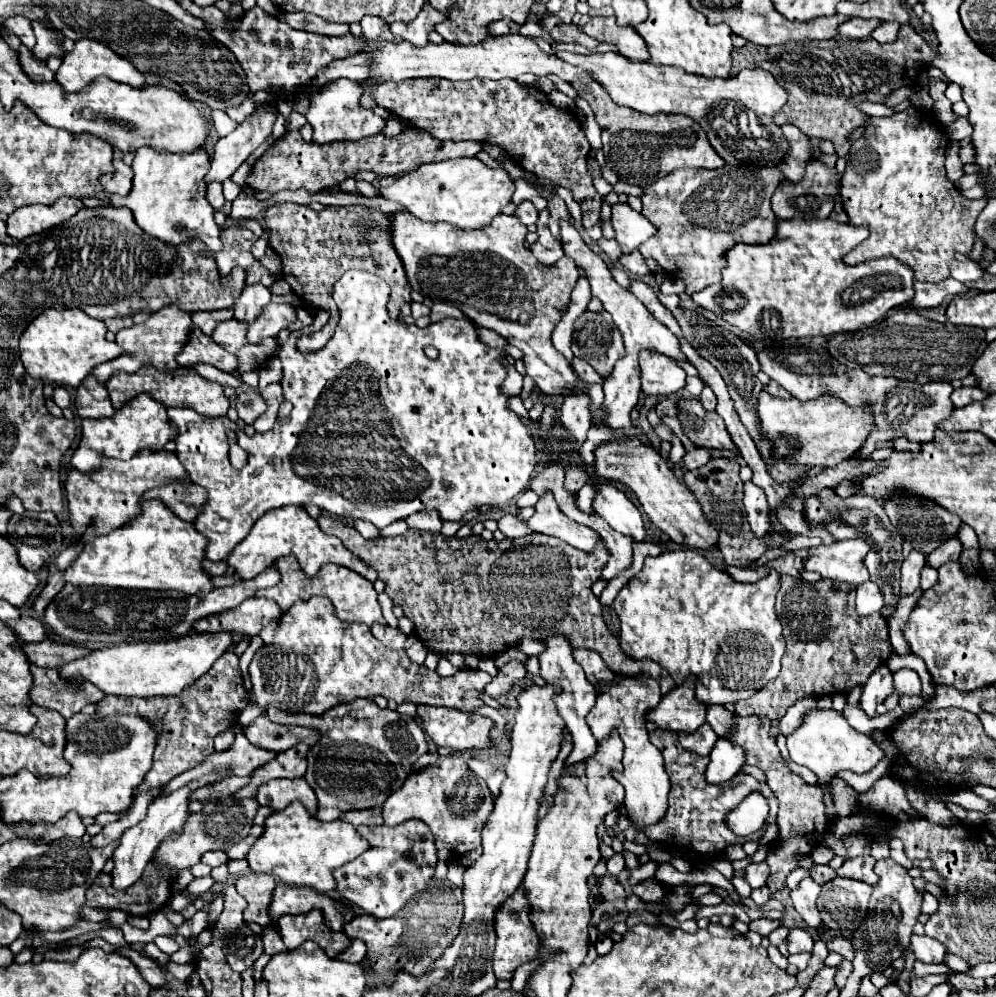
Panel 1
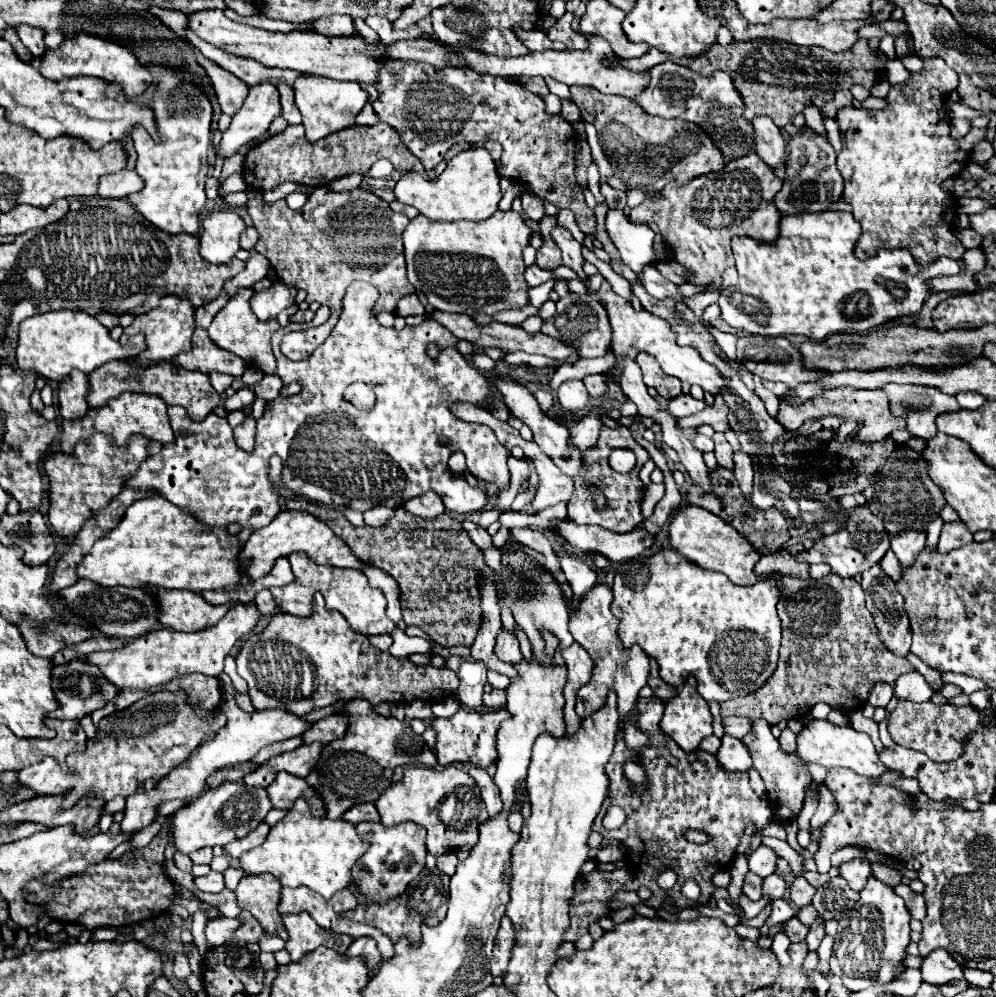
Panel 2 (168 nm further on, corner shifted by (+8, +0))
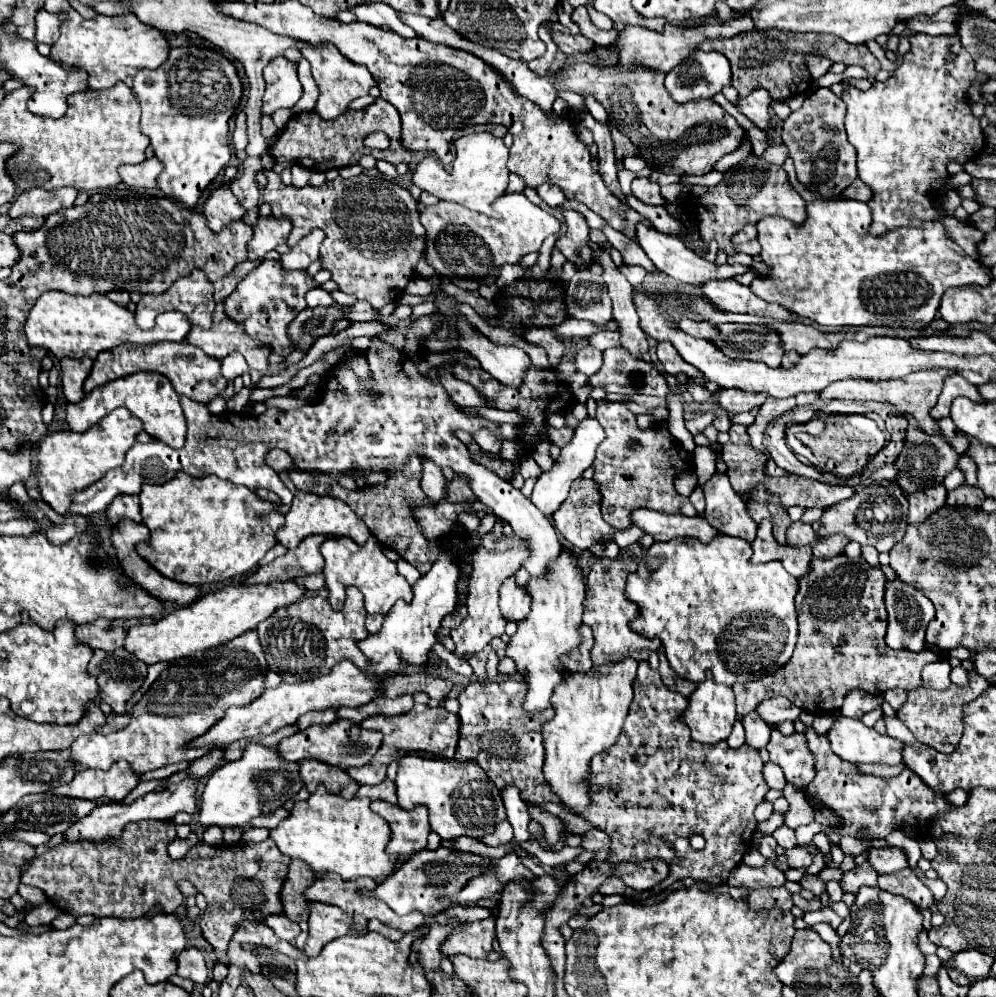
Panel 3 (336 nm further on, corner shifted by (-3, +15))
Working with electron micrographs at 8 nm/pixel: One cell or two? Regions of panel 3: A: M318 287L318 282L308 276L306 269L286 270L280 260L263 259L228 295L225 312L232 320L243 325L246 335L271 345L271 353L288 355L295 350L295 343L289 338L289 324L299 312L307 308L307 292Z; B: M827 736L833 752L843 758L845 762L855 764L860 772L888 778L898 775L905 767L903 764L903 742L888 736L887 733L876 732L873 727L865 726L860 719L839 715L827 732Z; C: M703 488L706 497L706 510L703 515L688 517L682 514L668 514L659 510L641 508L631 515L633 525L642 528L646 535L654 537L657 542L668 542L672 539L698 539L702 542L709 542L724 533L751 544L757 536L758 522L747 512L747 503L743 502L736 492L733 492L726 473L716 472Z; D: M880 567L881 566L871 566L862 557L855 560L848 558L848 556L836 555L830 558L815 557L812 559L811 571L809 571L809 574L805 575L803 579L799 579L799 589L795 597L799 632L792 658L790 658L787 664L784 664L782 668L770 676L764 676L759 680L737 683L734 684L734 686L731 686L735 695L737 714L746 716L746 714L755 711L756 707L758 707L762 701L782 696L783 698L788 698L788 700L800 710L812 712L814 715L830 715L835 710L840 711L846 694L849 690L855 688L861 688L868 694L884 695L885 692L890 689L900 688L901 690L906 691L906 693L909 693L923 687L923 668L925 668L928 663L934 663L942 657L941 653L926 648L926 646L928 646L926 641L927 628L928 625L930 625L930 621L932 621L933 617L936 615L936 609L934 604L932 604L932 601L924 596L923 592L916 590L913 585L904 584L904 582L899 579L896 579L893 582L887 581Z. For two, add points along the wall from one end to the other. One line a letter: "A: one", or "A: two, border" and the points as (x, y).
A: one
B: two, border (902, 763), (890, 765), (880, 762), (858, 762), (855, 765)
C: two, border (703, 515), (711, 524), (720, 533)
D: two, border (887, 581), (883, 598), (886, 610), (884, 641), (896, 649), (916, 652), (926, 649)

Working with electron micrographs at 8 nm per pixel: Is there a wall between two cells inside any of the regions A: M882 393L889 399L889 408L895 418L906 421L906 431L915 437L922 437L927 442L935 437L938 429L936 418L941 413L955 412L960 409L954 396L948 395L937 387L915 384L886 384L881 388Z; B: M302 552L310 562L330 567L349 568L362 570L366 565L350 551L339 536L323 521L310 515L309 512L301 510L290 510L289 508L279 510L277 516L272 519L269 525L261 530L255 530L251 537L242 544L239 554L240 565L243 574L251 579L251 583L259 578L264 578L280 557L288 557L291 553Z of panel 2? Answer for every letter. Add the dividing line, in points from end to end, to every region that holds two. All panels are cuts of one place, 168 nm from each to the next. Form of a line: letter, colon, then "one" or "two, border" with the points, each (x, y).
A: one
B: one

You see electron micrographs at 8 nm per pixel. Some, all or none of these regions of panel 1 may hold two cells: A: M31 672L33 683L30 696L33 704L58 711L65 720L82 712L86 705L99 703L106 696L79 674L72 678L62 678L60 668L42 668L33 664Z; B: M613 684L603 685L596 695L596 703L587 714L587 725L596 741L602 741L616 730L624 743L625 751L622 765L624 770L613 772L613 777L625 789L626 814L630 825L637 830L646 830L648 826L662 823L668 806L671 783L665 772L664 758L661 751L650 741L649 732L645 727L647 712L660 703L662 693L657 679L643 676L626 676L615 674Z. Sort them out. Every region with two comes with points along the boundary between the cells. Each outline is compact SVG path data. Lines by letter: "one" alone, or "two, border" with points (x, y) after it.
A: one
B: one

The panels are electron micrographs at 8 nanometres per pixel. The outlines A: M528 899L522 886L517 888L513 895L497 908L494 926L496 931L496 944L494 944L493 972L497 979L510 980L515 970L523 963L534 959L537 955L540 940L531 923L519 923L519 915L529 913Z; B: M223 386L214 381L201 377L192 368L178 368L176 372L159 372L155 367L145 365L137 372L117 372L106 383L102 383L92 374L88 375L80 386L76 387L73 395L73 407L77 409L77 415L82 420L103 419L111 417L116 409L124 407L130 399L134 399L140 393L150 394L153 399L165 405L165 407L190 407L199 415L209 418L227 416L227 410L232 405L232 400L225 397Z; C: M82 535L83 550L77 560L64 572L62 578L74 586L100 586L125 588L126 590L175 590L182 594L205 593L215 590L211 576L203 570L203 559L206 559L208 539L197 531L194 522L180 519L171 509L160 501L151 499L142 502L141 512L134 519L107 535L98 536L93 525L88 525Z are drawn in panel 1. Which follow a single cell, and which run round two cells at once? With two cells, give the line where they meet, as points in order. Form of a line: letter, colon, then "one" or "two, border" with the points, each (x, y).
A: one
B: two, border (106, 383), (108, 397), (115, 410)
C: one

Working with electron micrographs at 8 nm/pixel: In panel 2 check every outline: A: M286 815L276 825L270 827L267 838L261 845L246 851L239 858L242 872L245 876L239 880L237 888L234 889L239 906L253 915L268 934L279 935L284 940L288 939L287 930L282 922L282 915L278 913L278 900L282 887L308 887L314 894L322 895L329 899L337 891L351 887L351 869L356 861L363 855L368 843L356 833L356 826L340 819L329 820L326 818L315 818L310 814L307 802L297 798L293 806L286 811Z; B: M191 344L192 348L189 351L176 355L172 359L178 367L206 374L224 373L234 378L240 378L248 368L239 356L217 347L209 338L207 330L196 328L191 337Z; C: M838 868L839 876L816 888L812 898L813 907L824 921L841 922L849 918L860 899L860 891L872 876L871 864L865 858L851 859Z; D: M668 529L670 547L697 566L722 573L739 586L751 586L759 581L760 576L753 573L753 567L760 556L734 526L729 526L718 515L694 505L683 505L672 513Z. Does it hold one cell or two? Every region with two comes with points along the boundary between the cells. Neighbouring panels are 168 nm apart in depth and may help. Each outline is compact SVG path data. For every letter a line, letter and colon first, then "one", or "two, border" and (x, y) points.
A: two, border (245, 875), (268, 872), (282, 886)
B: one
C: two, border (839, 876), (854, 890), (859, 892)
D: one

